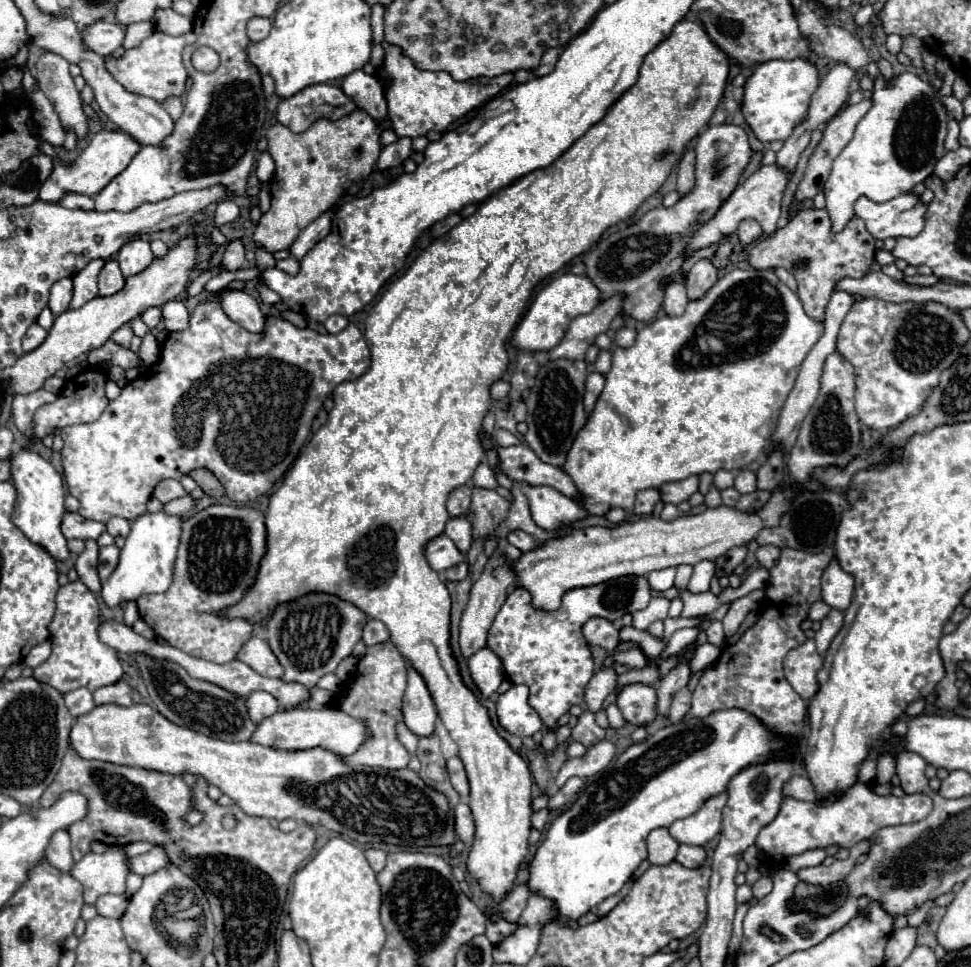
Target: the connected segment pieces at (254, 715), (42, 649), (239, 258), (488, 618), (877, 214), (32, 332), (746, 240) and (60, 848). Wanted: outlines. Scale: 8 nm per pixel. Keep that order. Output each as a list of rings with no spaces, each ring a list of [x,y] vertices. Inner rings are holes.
[[[253,692],[245,700],[245,704],[249,708],[249,718],[253,720],[253,724],[261,724],[261,720],[273,716],[279,710],[277,700],[269,692]]]
[[[45,640],[43,644],[35,646],[35,648],[33,648],[33,650],[27,654],[25,664],[27,664],[27,666],[31,666],[31,668],[35,668],[35,666],[43,664],[43,662],[45,662],[49,656],[51,656],[51,642],[49,642],[49,640]]]
[[[241,240],[229,242],[229,246],[227,246],[227,250],[225,250],[225,256],[223,256],[223,260],[221,260],[223,270],[235,272],[235,270],[241,268],[243,260],[245,260],[245,248],[243,248]]]
[[[491,556],[487,566],[485,566],[485,572],[481,574],[481,578],[473,584],[471,588],[471,594],[469,594],[469,602],[467,602],[467,608],[463,612],[463,618],[461,618],[461,632],[459,632],[459,646],[461,646],[461,654],[465,658],[473,656],[477,650],[485,648],[485,642],[487,642],[487,632],[499,612],[499,608],[503,606],[509,590],[513,586],[513,580],[515,580],[515,574],[511,570],[511,566],[507,564],[507,560],[503,556]]]
[[[901,194],[893,200],[887,200],[883,204],[871,202],[865,196],[859,196],[855,202],[855,214],[865,220],[867,230],[871,232],[873,238],[885,240],[885,238],[899,238],[899,236],[917,236],[925,224],[925,212],[927,206],[919,202],[915,194]]]
[[[37,322],[27,330],[27,334],[25,334],[25,338],[23,338],[23,350],[25,352],[31,352],[31,350],[35,350],[43,340],[45,340],[45,336],[47,336],[47,330],[43,330]]]
[[[743,220],[741,224],[739,224],[739,228],[737,228],[737,236],[739,236],[739,242],[741,244],[751,244],[751,242],[755,242],[759,236],[763,234],[763,230],[761,230],[761,226],[757,224],[757,220]]]
[[[57,832],[51,838],[51,844],[47,848],[47,862],[53,864],[61,872],[69,872],[73,868],[73,858],[71,858],[71,840],[67,832]]]

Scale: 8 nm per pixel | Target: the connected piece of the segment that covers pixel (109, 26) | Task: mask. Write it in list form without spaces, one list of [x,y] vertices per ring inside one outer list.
[[[99,20],[83,32],[85,46],[101,56],[107,56],[113,50],[117,50],[123,44],[123,40],[125,40],[125,30],[119,24],[107,20]]]

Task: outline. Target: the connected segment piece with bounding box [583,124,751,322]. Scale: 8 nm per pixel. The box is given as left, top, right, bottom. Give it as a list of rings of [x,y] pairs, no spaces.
[[[735,124],[709,126],[697,138],[695,152],[697,182],[689,194],[681,196],[681,200],[673,208],[659,206],[655,210],[649,210],[639,222],[605,236],[583,258],[587,266],[587,276],[601,290],[601,300],[611,298],[615,292],[625,292],[627,298],[623,304],[623,312],[643,322],[651,322],[657,316],[663,302],[661,282],[669,274],[677,272],[685,262],[685,244],[689,242],[693,230],[715,216],[719,206],[737,186],[739,176],[751,158],[747,134],[741,126]]]

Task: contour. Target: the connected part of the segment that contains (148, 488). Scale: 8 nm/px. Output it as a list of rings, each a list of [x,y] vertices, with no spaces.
[[[217,300],[201,302],[189,318],[189,328],[185,328],[185,332],[171,332],[167,336],[167,340],[163,342],[163,348],[161,348],[161,358],[155,364],[151,364],[147,370],[143,370],[127,386],[123,386],[119,398],[109,402],[109,406],[105,408],[105,412],[101,414],[99,420],[89,422],[89,424],[65,426],[61,430],[61,438],[65,442],[61,456],[63,456],[63,470],[65,470],[69,494],[81,502],[79,514],[87,520],[109,522],[109,518],[113,518],[113,516],[135,520],[137,516],[145,514],[145,504],[151,498],[155,484],[159,484],[165,478],[179,480],[181,476],[189,474],[195,468],[209,468],[219,478],[227,496],[233,502],[251,502],[251,500],[267,494],[275,486],[275,482],[279,482],[283,478],[283,474],[289,470],[289,466],[295,462],[303,442],[307,440],[307,436],[311,432],[313,418],[323,408],[325,398],[335,390],[335,386],[345,380],[357,380],[359,376],[363,376],[367,372],[367,368],[369,368],[369,348],[367,348],[363,334],[359,332],[359,328],[353,322],[349,322],[345,330],[341,330],[339,334],[333,336],[333,334],[317,334],[311,328],[297,328],[291,322],[281,320],[281,318],[267,318],[265,332],[251,334],[251,332],[243,330],[237,322],[229,320],[229,316],[223,312],[223,308]]]

